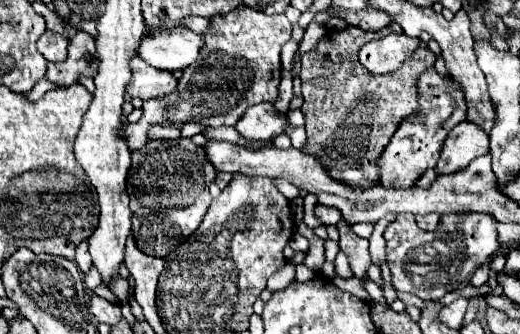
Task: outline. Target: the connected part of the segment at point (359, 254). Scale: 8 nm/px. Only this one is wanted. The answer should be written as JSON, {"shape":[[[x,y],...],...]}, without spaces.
{"shape":[[[341,219],[337,223],[337,229],[339,229],[339,247],[341,251],[347,255],[349,259],[349,265],[351,265],[351,271],[355,277],[359,279],[369,279],[367,277],[367,269],[371,265],[371,255],[369,255],[369,241],[367,239],[361,239],[357,237],[349,223],[345,223],[345,219]]]}

